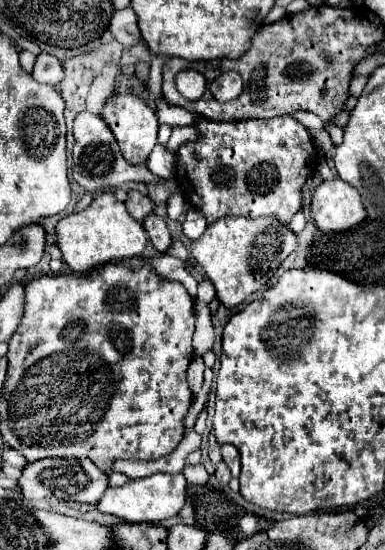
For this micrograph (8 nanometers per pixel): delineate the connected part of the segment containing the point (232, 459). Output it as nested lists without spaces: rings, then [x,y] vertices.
[[[222,445],[222,459],[224,459],[224,463],[230,467],[232,477],[238,477],[238,475],[240,475],[240,455],[238,455],[236,447]]]

